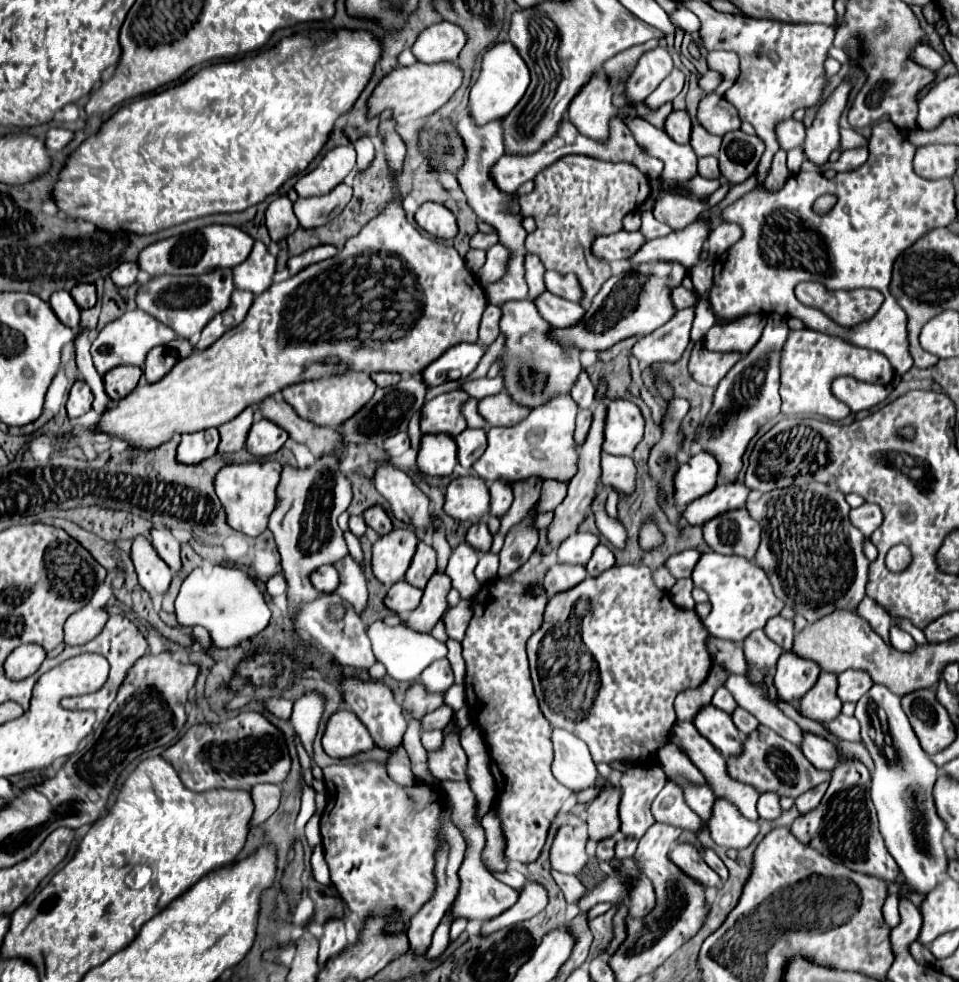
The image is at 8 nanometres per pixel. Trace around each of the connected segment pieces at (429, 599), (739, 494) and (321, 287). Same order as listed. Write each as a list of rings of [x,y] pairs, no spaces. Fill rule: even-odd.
[[[435,571],[425,587],[421,605],[407,615],[407,625],[415,631],[429,633],[431,627],[439,621],[439,617],[447,609],[447,593],[451,589],[451,579],[447,573]]]
[[[741,481],[717,483],[717,487],[711,493],[707,493],[687,505],[685,521],[689,525],[703,525],[713,515],[721,515],[729,509],[743,507],[747,501],[747,495],[749,495],[749,489]]]
[[[393,201],[377,219],[369,221],[361,233],[353,239],[347,241],[345,249],[339,251],[335,257],[331,259],[325,259],[317,265],[309,265],[305,271],[297,273],[295,277],[283,281],[283,283],[273,283],[265,293],[261,293],[261,297],[255,297],[245,321],[241,325],[237,325],[233,331],[229,331],[229,335],[223,335],[217,343],[213,343],[209,349],[205,351],[193,351],[193,355],[181,359],[181,363],[177,363],[169,375],[165,375],[161,381],[153,383],[153,385],[147,385],[147,383],[141,383],[135,391],[131,391],[127,397],[123,397],[121,401],[117,401],[117,405],[109,405],[97,425],[95,425],[95,431],[99,433],[105,433],[113,439],[123,439],[129,447],[137,447],[141,451],[151,451],[151,449],[157,449],[159,445],[167,443],[173,435],[185,435],[185,433],[195,433],[195,431],[203,431],[203,429],[209,429],[209,427],[219,427],[221,423],[227,423],[229,419],[237,417],[237,413],[241,413],[247,405],[253,405],[253,403],[259,403],[261,399],[265,399],[265,395],[273,395],[277,391],[281,391],[283,387],[289,387],[293,383],[301,383],[301,381],[311,381],[311,379],[321,379],[325,375],[331,375],[331,373],[337,373],[337,365],[323,365],[323,359],[325,357],[339,357],[341,359],[341,365],[343,367],[351,367],[355,371],[365,371],[365,373],[373,373],[373,371],[393,371],[393,373],[400,373],[401,379],[405,377],[411,377],[411,375],[419,375],[422,377],[423,369],[427,365],[431,365],[437,357],[441,357],[449,347],[453,345],[459,345],[459,343],[477,343],[477,331],[479,331],[479,321],[481,321],[481,315],[485,311],[485,305],[487,305],[487,299],[485,299],[485,293],[481,289],[481,285],[477,283],[475,275],[471,271],[467,271],[465,267],[465,279],[463,279],[463,259],[459,257],[459,253],[451,247],[451,245],[445,245],[443,241],[437,241],[437,239],[427,239],[423,237],[417,229],[413,229],[407,219],[405,219],[405,211],[401,207],[399,201]],[[355,257],[359,257],[357,261],[361,259],[367,259],[369,263],[365,265],[357,265],[357,271],[355,271]],[[413,275],[415,275],[415,283],[417,283],[417,291],[421,291],[421,319],[417,319],[417,303],[409,303],[407,297],[409,293],[415,293],[415,283],[413,283]]]

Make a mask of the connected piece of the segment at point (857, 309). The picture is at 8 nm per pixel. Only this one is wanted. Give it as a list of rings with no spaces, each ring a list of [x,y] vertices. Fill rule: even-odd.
[[[799,283],[799,301],[821,309],[835,323],[853,327],[871,319],[883,303],[883,295],[875,289],[831,291],[821,283]]]

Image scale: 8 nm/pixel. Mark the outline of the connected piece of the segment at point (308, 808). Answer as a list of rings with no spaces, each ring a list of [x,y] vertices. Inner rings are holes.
[[[305,783],[305,793],[303,793],[303,803],[301,803],[301,813],[298,814],[298,817],[295,822],[295,827],[297,830],[302,831],[305,827],[307,821],[311,819],[315,811],[315,801],[313,801],[313,789]]]

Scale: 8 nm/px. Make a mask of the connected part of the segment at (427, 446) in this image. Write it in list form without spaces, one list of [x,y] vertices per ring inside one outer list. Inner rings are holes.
[[[423,435],[417,455],[419,471],[433,477],[451,475],[457,465],[457,445],[449,435]]]

